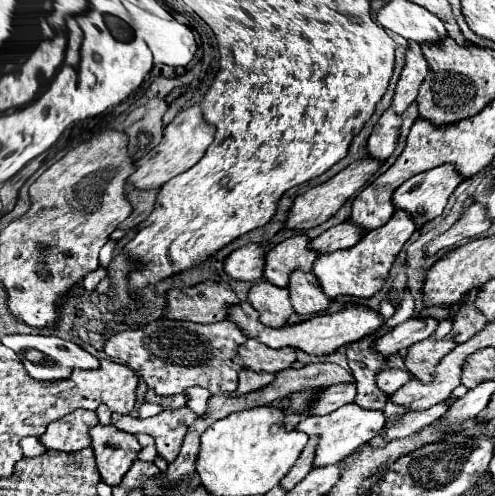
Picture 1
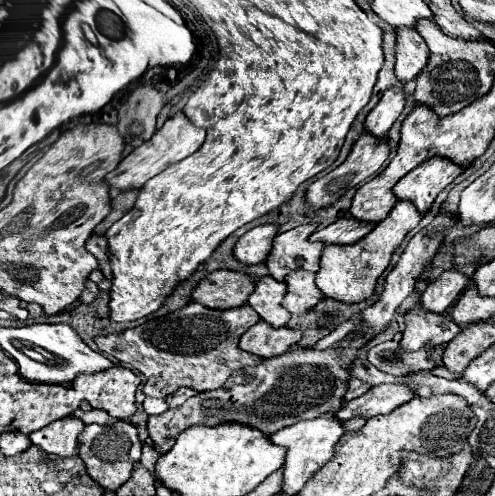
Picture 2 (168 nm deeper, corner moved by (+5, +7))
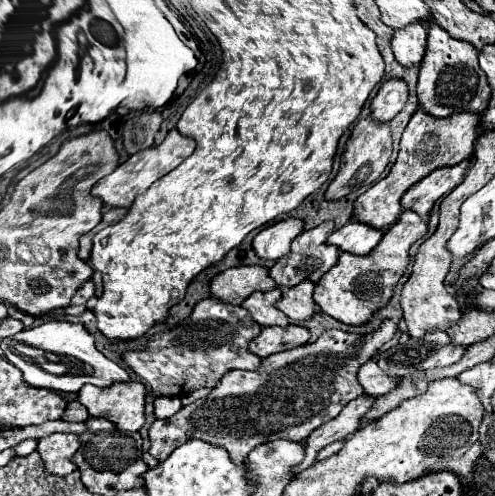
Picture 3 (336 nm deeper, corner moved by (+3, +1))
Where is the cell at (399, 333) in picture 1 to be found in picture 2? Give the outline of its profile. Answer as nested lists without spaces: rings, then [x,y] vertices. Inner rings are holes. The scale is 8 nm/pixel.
[[[454,268],[446,270],[440,278],[428,284],[428,288],[422,294],[420,306],[428,312],[444,314],[448,308],[452,308],[452,304],[456,302],[456,298],[460,296],[466,284],[468,284],[468,278],[464,274],[460,274]]]

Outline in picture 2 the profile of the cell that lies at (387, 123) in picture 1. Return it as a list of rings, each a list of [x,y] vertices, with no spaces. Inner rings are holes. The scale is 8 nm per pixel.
[[[392,86],[384,92],[380,102],[374,106],[374,110],[366,116],[364,128],[374,138],[386,138],[390,126],[396,122],[404,108],[404,90],[402,86]]]

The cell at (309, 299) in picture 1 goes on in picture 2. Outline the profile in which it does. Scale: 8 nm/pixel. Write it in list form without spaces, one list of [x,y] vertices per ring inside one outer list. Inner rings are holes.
[[[296,270],[286,276],[288,292],[284,296],[282,306],[290,314],[304,314],[314,308],[322,300],[322,292],[316,288],[314,274],[306,270]]]

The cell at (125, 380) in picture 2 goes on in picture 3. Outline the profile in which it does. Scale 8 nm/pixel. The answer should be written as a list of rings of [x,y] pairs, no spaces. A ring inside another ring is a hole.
[[[120,382],[110,388],[86,384],[78,392],[78,400],[88,408],[90,416],[108,418],[118,430],[124,432],[138,432],[146,422],[146,386],[142,382]]]

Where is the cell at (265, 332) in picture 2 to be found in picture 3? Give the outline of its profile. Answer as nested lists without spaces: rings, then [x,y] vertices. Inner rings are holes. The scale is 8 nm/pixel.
[[[290,324],[288,328],[270,326],[270,328],[262,328],[260,336],[250,342],[250,350],[256,356],[266,358],[274,352],[282,352],[282,350],[302,346],[302,344],[308,342],[308,338],[310,338],[310,332],[302,326],[296,326],[296,324]]]

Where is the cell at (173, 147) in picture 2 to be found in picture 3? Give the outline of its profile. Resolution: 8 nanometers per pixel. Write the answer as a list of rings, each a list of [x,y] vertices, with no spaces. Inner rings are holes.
[[[170,130],[168,136],[166,136],[166,140],[160,146],[152,146],[152,148],[144,150],[144,152],[136,152],[134,156],[130,156],[112,174],[108,174],[98,184],[94,184],[92,190],[90,190],[90,194],[96,196],[98,200],[102,200],[108,206],[128,208],[140,192],[144,192],[146,188],[150,188],[150,184],[154,184],[156,180],[160,180],[162,176],[166,176],[170,170],[174,170],[176,166],[180,166],[190,156],[190,152],[194,152],[194,148],[196,148],[194,140],[182,136],[178,130]]]

